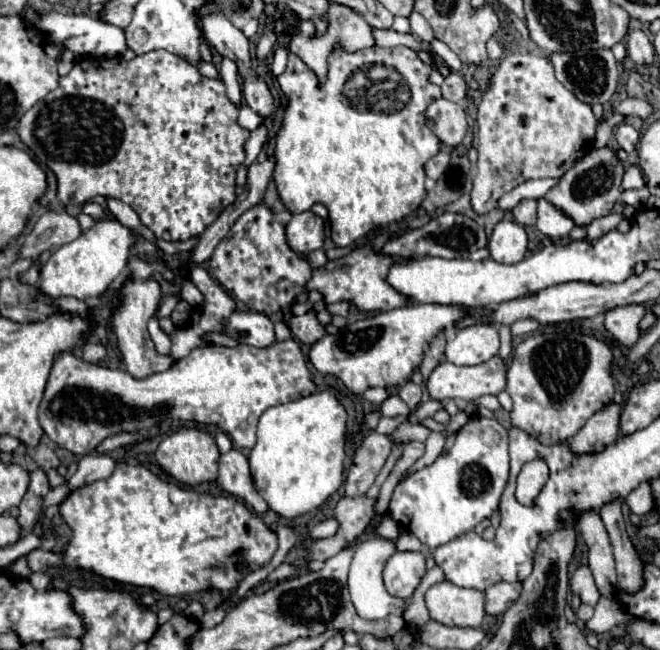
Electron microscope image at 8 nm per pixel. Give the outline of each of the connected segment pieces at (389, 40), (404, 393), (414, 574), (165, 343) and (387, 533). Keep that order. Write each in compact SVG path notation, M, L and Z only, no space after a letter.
M373 28L373 36L375 36L375 44L381 46L381 48L393 48L393 46L405 44L405 46L409 46L413 50L423 50L423 46L411 34L399 34L393 28L389 28L389 30Z
M409 380L405 386L399 388L399 396L405 400L405 404L409 408L415 408L419 404L419 400L421 400L421 386L417 386L417 384L413 384Z
M395 552L383 570L383 582L391 596L409 598L425 574L425 558L421 552Z
M151 318L149 320L149 336L151 336L151 340L153 340L153 344L155 344L155 350L157 350L157 354L169 354L169 348L171 348L171 340L169 340L169 336L159 328L159 322L157 322L157 318Z
M383 516L383 518L377 522L375 532L377 532L379 536L387 538L387 540L395 540L395 538L399 536L401 528L399 528L399 524L397 524L397 522L395 522L391 516Z

